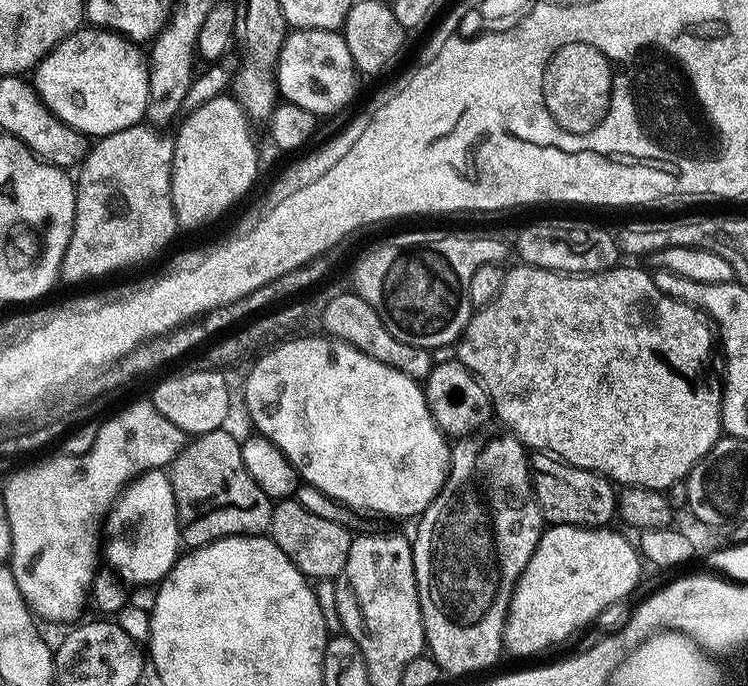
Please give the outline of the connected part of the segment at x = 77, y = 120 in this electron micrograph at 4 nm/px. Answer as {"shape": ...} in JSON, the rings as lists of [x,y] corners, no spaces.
{"shape":[[[81,26],[36,65],[36,93],[60,120],[89,138],[132,128],[145,119],[150,94],[150,60],[140,48],[118,32]]]}

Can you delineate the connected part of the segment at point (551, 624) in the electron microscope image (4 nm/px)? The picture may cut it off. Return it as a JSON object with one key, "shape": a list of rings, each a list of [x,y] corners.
{"shape":[[[553,524],[545,527],[540,534],[540,541],[534,550],[534,554],[530,558],[530,562],[526,562],[526,568],[522,570],[522,574],[518,578],[512,590],[512,601],[508,604],[508,616],[504,621],[504,638],[503,647],[508,648],[516,656],[536,656],[539,652],[547,650],[551,644],[560,644],[567,636],[575,634],[579,628],[584,628],[599,612],[604,612],[611,606],[615,600],[620,600],[623,596],[628,596],[636,588],[636,583],[640,580],[640,564],[642,565],[642,557],[638,551],[637,545],[632,544],[620,532],[608,532],[607,527],[602,528],[579,528],[578,526],[570,526],[569,524]]]}

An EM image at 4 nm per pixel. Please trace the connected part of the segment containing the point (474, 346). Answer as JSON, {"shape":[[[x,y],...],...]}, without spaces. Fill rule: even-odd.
{"shape":[[[521,263],[520,268],[508,268],[496,297],[488,304],[477,307],[468,319],[467,326],[454,348],[455,359],[466,365],[476,375],[480,385],[492,400],[495,419],[505,424],[507,431],[515,436],[525,449],[540,454],[551,454],[579,468],[599,472],[601,476],[620,486],[655,488],[665,490],[672,483],[683,481],[688,471],[716,445],[722,436],[720,418],[721,389],[704,377],[704,363],[714,348],[714,332],[709,321],[693,305],[684,304],[658,290],[653,273],[640,268],[605,268],[603,272],[565,274],[551,272],[548,268],[533,268]]]}

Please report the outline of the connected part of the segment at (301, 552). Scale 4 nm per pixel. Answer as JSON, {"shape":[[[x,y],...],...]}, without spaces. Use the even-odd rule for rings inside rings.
{"shape":[[[289,498],[273,503],[268,532],[271,540],[276,543],[276,548],[282,550],[282,554],[286,554],[290,562],[294,562],[294,566],[303,576],[313,581],[332,582],[346,566],[346,558],[350,558],[353,533],[347,532],[344,527],[341,522],[330,522],[330,518],[318,518],[318,514],[310,514],[306,506],[299,504],[295,498]]]}

